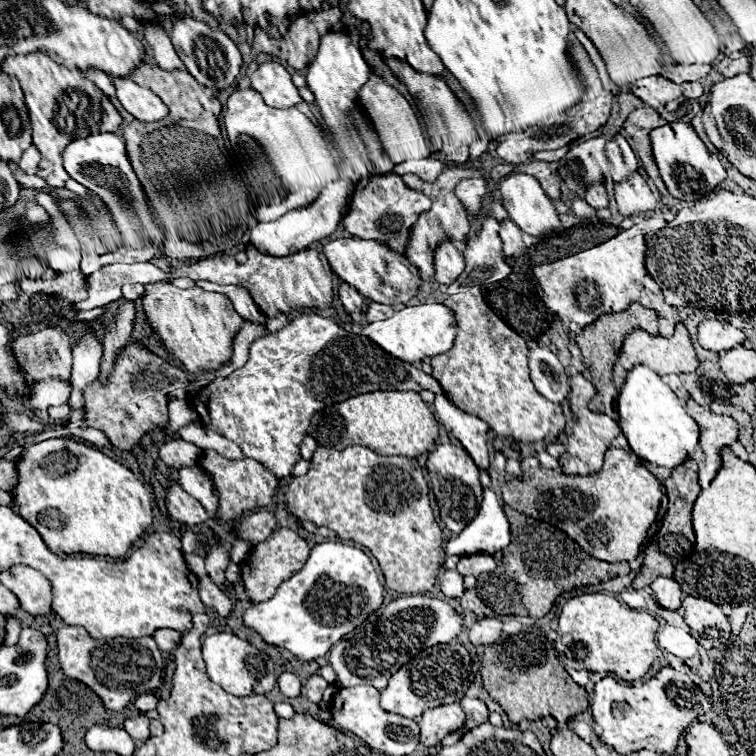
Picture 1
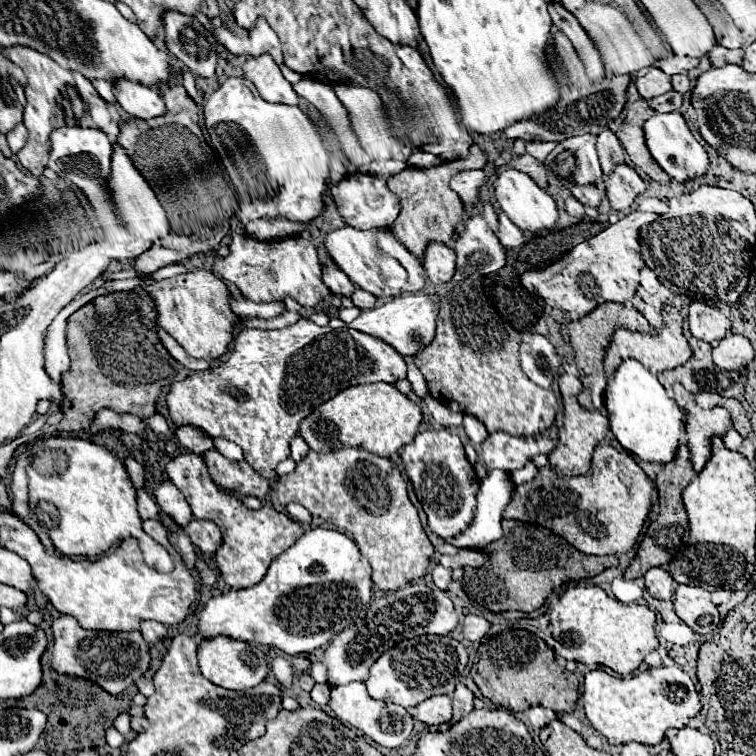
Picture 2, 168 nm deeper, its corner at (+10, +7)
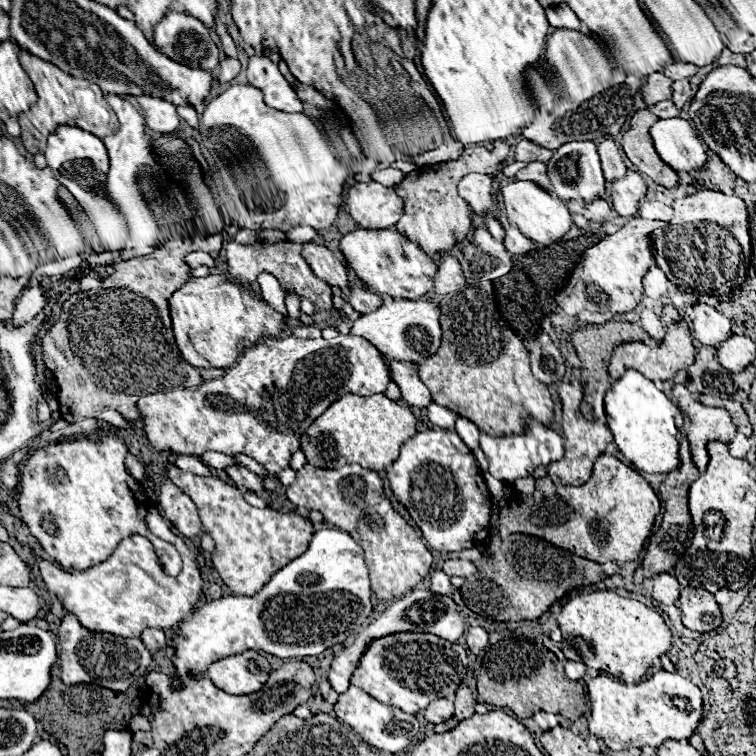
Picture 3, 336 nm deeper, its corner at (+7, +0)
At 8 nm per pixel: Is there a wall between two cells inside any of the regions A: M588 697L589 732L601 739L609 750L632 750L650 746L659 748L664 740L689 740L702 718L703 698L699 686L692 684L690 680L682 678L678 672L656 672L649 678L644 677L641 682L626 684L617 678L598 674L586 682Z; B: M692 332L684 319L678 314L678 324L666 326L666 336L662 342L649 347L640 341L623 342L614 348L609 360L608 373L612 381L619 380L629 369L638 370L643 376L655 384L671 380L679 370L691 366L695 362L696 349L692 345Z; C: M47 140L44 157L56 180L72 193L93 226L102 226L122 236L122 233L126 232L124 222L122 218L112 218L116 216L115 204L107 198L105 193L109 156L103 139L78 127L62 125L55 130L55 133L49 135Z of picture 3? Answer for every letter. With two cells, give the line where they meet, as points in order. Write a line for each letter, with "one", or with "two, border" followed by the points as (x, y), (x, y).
A: one
B: one
C: one

